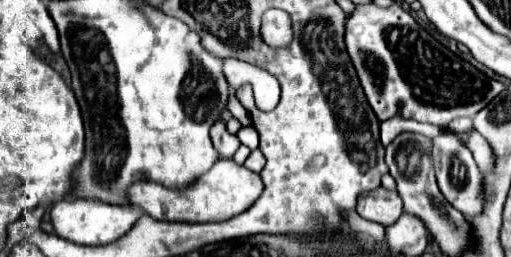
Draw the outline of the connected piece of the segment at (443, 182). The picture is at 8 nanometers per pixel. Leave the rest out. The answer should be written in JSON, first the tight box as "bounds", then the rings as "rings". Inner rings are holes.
{"bounds":[433,134,483,216],"rings":[[[441,134],[433,140],[433,160],[437,184],[447,202],[465,216],[479,216],[479,212],[483,212],[483,172],[477,168],[471,150],[453,134]]]}

